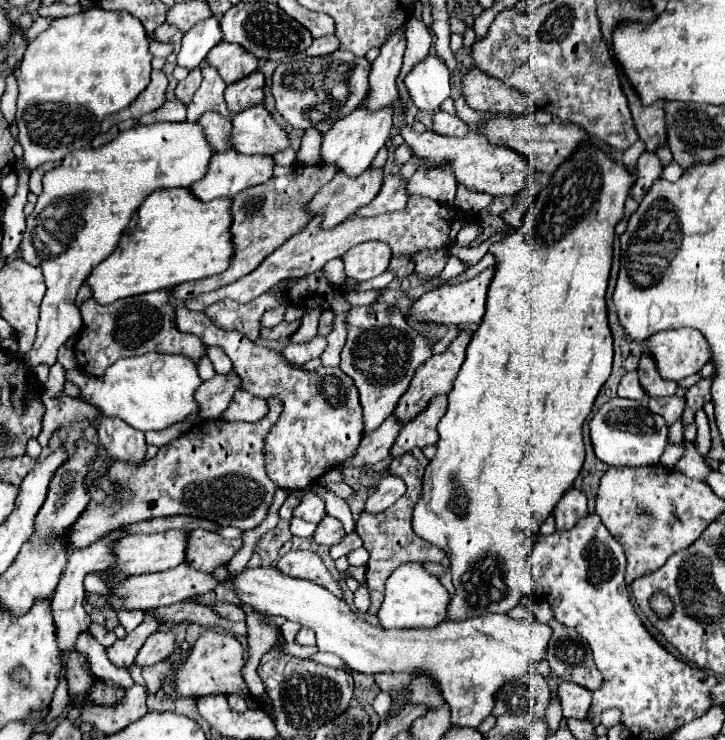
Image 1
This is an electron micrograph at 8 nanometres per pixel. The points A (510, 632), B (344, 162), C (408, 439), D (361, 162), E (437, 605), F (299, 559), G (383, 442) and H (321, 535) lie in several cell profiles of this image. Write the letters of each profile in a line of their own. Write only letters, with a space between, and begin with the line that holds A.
A
B D
C
E
F
G
H

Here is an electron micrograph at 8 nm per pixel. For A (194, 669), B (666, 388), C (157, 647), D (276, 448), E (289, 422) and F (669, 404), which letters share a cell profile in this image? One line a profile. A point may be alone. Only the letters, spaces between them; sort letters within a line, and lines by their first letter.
A
B
C
D E
F

